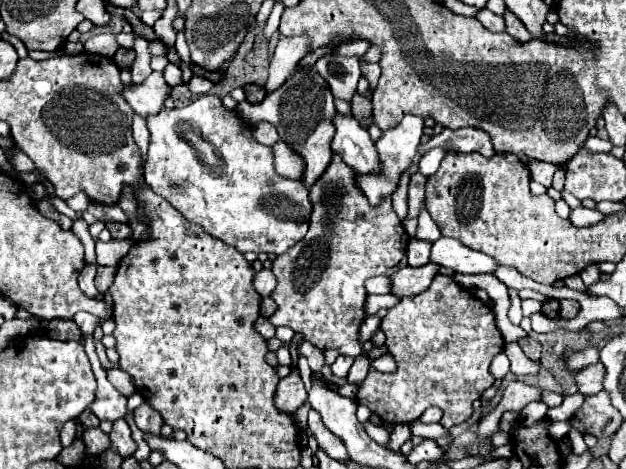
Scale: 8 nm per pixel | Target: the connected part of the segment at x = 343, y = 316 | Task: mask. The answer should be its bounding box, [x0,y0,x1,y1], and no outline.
[268,155,410,357]

